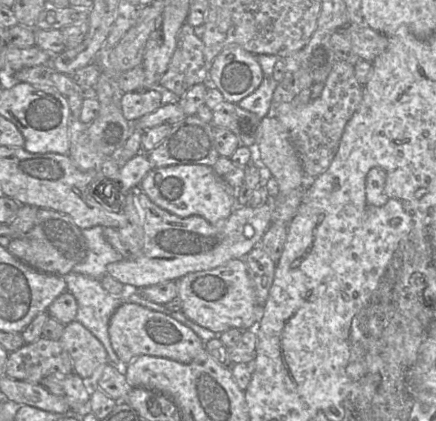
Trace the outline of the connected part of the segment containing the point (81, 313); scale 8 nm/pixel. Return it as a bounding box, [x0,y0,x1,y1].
[64,271,129,374]

